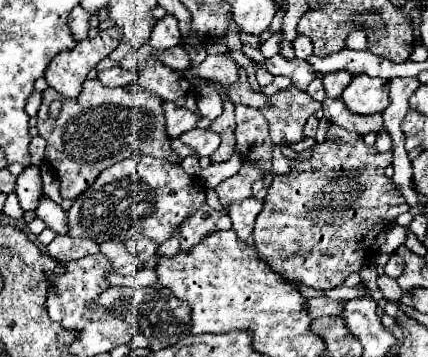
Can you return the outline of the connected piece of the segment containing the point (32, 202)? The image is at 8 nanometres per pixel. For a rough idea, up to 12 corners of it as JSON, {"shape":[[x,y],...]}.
{"shape":[[38,167],[18,175],[16,195],[20,207],[34,211],[42,193]]}

